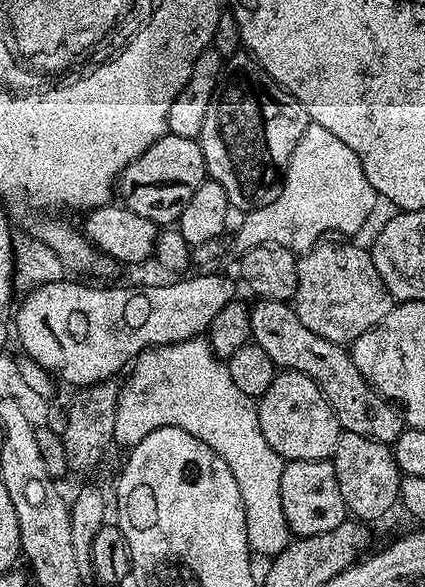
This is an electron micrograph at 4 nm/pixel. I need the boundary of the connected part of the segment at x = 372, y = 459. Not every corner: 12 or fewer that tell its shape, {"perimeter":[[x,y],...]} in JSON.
{"perimeter":[[342,430],[331,461],[343,504],[373,524],[403,475],[386,443]]}

